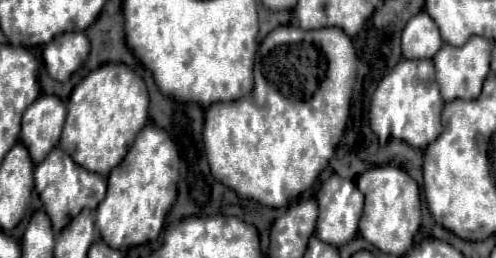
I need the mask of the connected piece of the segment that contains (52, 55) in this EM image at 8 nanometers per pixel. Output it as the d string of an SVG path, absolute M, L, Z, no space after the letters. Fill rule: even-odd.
M62 33L44 47L44 65L52 79L68 81L70 75L86 61L90 41L84 33Z

